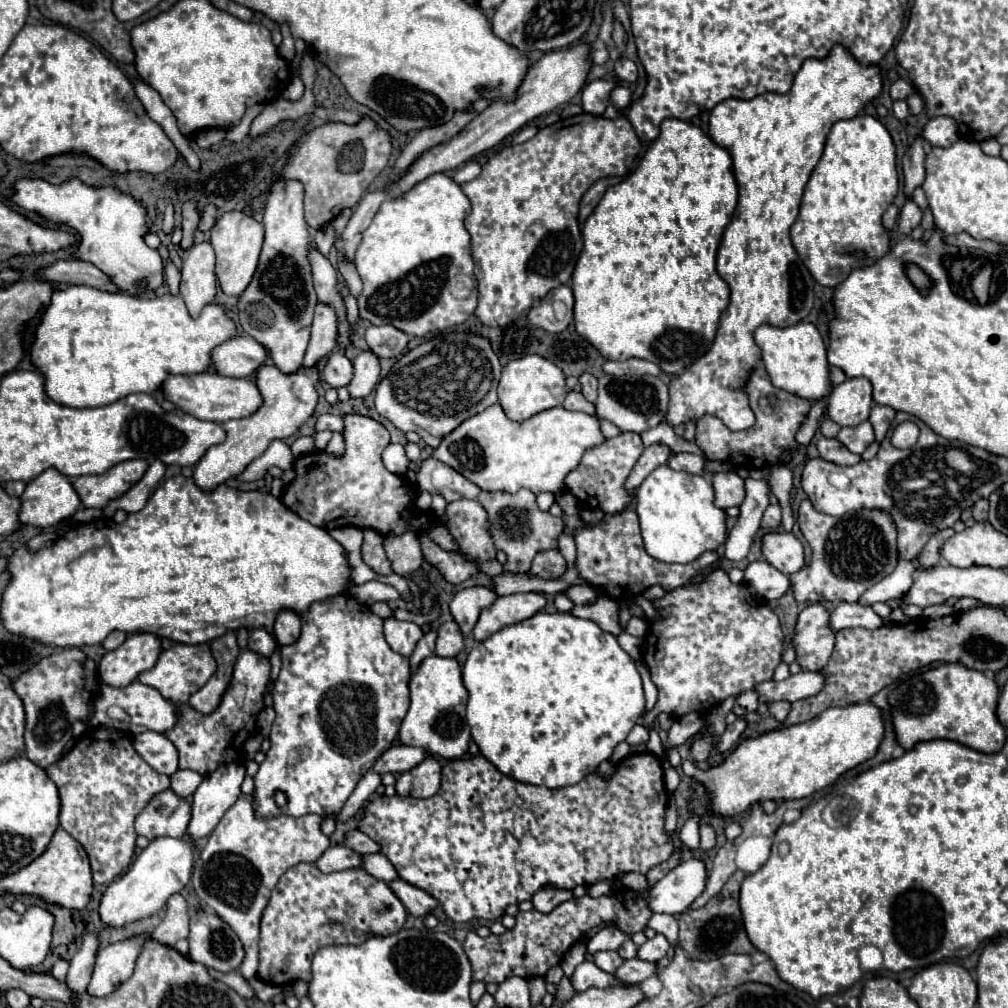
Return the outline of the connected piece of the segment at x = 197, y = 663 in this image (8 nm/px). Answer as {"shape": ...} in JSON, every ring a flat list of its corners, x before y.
{"shape":[[175,645,167,651,163,651,159,655,159,661,153,669,149,671,143,671,137,681,143,683,143,685,149,685,149,687,155,687,165,699,173,701,175,705,183,705,189,701,189,697,199,689,203,687,209,677,215,673,217,665,215,665,215,659,211,657,211,649,209,645]]}

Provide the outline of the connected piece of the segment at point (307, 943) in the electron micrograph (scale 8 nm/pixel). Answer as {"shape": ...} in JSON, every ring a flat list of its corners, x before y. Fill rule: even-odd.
{"shape":[[299,863,291,867,285,875,281,875,279,883,271,891,269,905,263,911,261,919,261,941,259,941,259,973,267,983,273,985,289,985,297,979,311,979,311,959,315,951,323,945,335,943,363,943,371,935,393,935,405,925,407,911,403,903,395,897,385,881,377,881,367,875,363,869,357,871,337,871,337,873,321,873,313,863]]}

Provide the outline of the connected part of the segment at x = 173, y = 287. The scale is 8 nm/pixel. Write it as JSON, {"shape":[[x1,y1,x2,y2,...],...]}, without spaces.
{"shape":[[171,261,165,265,165,277,167,277,169,291,171,291,173,295,177,295,177,293,179,293,179,269,177,269]]}

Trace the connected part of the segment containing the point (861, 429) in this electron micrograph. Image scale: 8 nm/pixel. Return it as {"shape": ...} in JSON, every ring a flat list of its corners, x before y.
{"shape":[[869,421,859,423,857,427,843,427,837,435,837,439,853,453,863,453,875,439,873,439,873,427]]}

